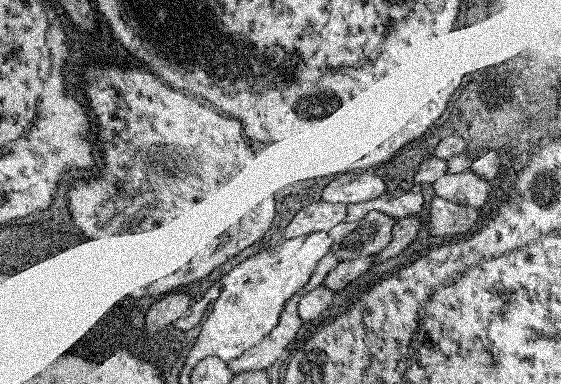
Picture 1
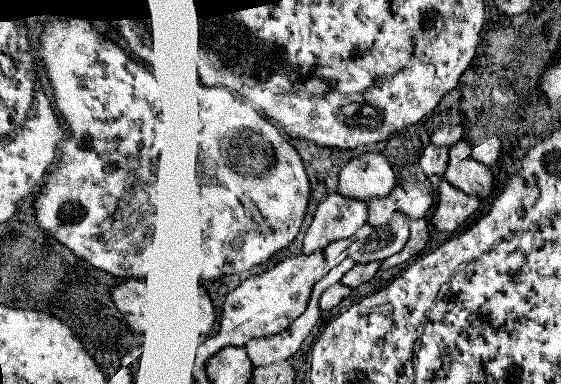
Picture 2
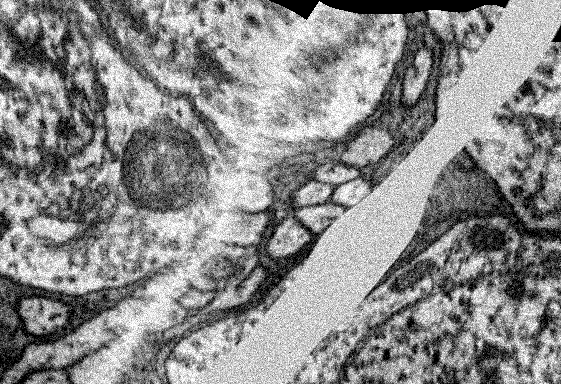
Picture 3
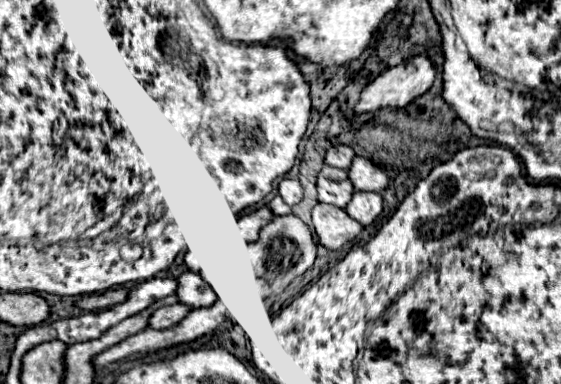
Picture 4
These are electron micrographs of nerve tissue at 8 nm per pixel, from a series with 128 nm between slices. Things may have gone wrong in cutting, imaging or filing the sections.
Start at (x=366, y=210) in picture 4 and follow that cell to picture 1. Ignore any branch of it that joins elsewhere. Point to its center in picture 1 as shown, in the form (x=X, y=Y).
(x=465, y=188)

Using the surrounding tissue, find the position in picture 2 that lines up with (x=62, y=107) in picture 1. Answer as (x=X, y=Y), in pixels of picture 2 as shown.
(x=62, y=117)

